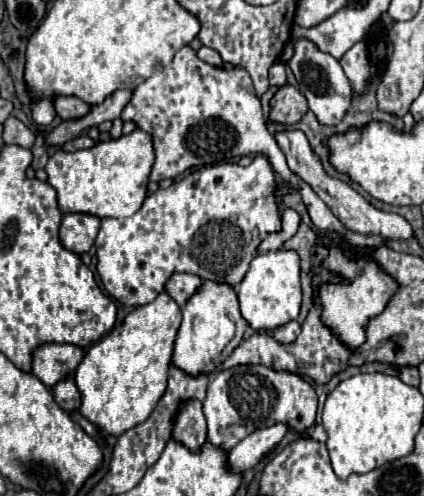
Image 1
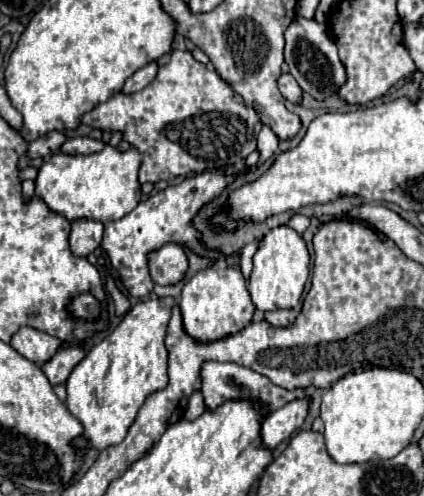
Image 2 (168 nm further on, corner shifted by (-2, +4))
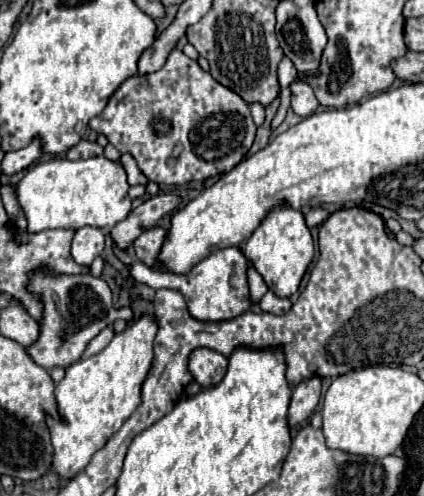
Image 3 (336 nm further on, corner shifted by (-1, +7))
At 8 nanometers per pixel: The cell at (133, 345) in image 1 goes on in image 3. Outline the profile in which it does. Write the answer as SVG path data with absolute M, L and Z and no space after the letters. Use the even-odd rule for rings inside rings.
M141 314L123 332L115 334L105 350L87 360L79 360L65 370L65 378L55 388L55 400L65 424L47 418L55 448L53 468L65 480L83 470L91 462L93 454L107 444L107 440L139 406L141 386L153 366L155 332L157 318Z

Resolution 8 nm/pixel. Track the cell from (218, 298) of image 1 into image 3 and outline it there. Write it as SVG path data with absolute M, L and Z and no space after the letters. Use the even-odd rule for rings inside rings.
M221 248L209 254L205 260L195 264L187 274L171 274L163 270L147 268L143 262L131 266L131 276L147 284L149 288L175 288L185 296L189 314L199 322L221 322L231 320L249 310L249 286L247 286L247 260L239 248Z

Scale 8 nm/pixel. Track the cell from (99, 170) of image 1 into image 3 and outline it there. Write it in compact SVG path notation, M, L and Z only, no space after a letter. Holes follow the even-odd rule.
M55 156L51 160L39 162L33 168L29 168L29 172L19 180L17 200L21 204L21 210L27 216L29 232L41 232L41 230L49 230L49 228L77 230L81 226L111 228L131 212L131 198L129 198L129 184L127 184L125 168L121 162L107 160L105 156L93 156L87 160L75 160L75 162Z

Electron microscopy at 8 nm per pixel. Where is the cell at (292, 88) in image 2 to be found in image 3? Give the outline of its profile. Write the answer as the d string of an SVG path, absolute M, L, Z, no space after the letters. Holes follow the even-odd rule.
M293 80L289 88L291 88L291 108L293 108L293 112L303 116L303 118L311 116L319 106L319 102L313 94L313 88L303 80Z

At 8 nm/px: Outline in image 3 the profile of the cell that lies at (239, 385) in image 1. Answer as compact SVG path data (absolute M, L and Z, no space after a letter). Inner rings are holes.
M197 348L189 356L189 370L203 390L217 386L225 372L229 360L211 348Z

